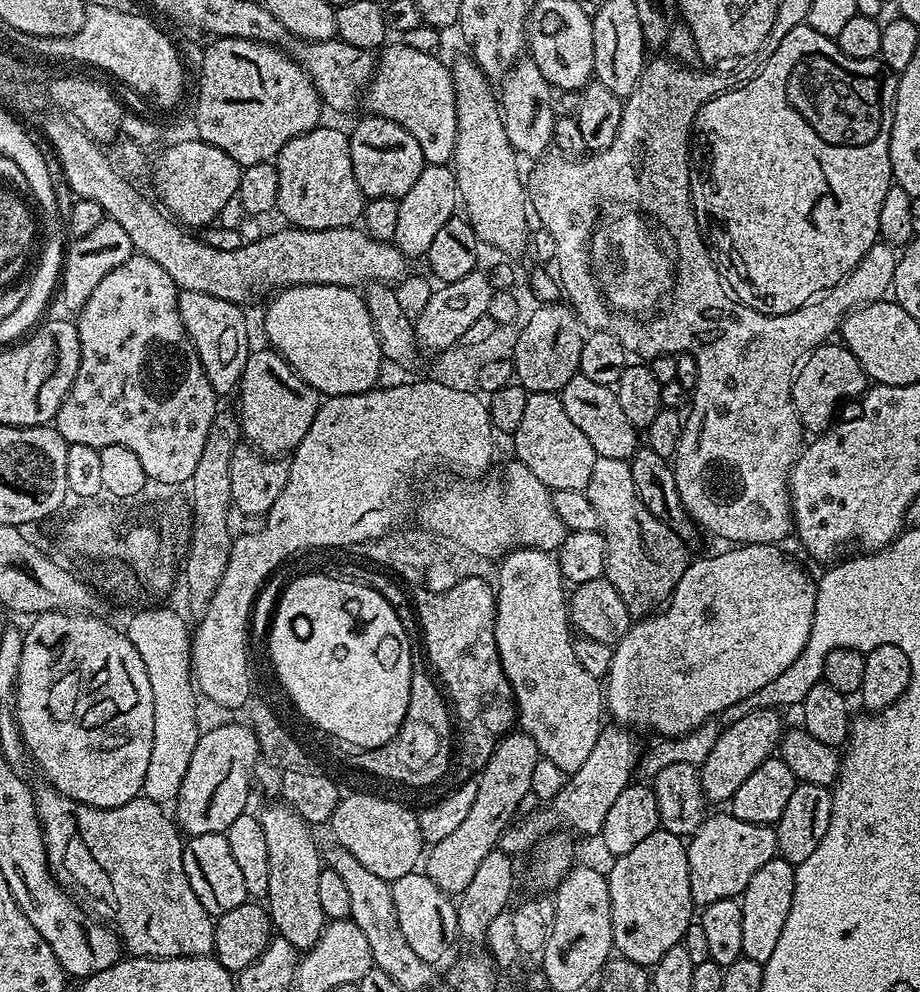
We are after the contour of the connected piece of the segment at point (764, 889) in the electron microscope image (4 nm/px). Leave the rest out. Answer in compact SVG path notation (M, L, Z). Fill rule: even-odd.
M777 858L766 862L750 886L746 886L743 896L739 897L742 906L742 950L743 956L759 964L765 964L774 954L774 945L782 935L782 926L786 926L786 914L790 914L790 902L794 902L794 878L796 869L789 860Z

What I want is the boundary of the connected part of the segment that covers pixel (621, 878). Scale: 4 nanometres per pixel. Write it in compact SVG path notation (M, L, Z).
M657 830L642 838L634 850L615 857L612 869L607 869L610 890L610 922L612 923L612 947L630 962L651 966L670 950L670 946L681 943L686 930L694 922L694 905L690 894L690 866L685 841L672 832Z

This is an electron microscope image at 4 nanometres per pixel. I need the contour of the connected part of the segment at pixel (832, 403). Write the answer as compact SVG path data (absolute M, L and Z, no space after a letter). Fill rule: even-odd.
M825 342L813 348L804 357L793 381L792 401L794 410L802 422L805 433L819 434L833 423L837 415L836 407L843 400L855 401L864 395L870 387L868 376L862 370L858 358L850 354L840 342Z

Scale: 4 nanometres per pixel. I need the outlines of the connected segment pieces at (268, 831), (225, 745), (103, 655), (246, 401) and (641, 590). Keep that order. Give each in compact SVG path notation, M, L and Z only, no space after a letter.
M269 803L258 812L262 830L266 834L266 847L270 854L270 886L266 897L268 916L272 927L286 942L298 950L307 950L318 942L326 917L318 899L318 874L322 867L322 854L316 850L313 829L285 803Z
M241 722L220 724L209 732L208 729L201 731L198 746L194 746L194 754L190 757L190 766L186 766L186 778L182 778L182 786L174 801L176 807L174 820L185 837L227 833L230 822L234 822L234 818L238 818L249 807L250 793L253 791L254 757L256 757L254 734L247 724Z
M43 612L33 619L32 625L24 632L22 642L22 662L18 665L18 682L16 683L16 725L20 731L20 740L24 744L25 753L40 767L51 787L62 795L80 804L95 808L117 808L126 806L126 802L137 799L143 793L146 766L150 766L150 750L154 750L154 693L150 691L150 677L146 674L146 665L138 658L138 650L123 631L108 625L107 619L96 616L73 614L71 612Z
M268 346L261 352L249 351L240 379L239 396L238 419L243 439L261 456L269 458L295 452L302 438L306 438L306 430L310 430L310 422L314 422L314 414L322 403L311 386Z
M597 456L594 462L594 470L590 473L590 482L588 483L586 491L600 519L599 531L603 532L604 541L606 542L606 566L604 567L604 576L612 583L614 590L618 590L618 594L622 594L622 602L626 602L626 610L632 617L643 618L653 615L657 609L666 604L668 599L672 597L672 591L676 589L678 582L682 578L682 574L688 569L690 563L690 555L688 556L688 552L690 552L689 545L684 544L682 538L678 538L678 534L674 534L674 530L670 530L668 524L664 524L658 518L654 518L654 514L650 514L650 510L646 510L646 506L642 506L642 498L638 498L638 490L634 486L632 465L629 461Z

